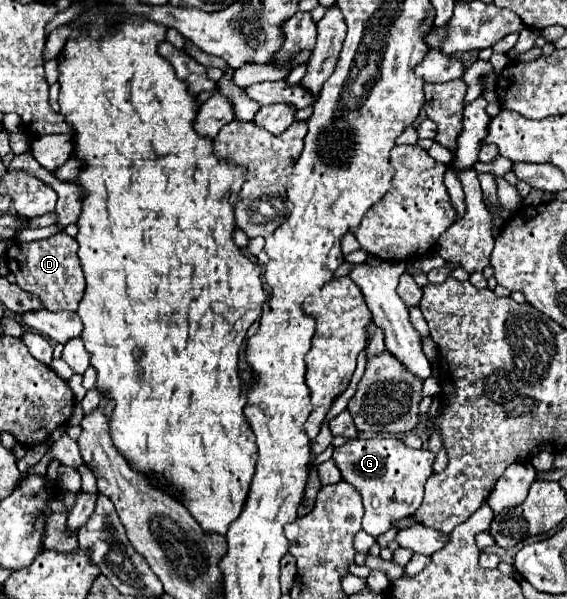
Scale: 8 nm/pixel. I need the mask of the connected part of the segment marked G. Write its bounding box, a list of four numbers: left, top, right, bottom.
[333,438,433,538]

